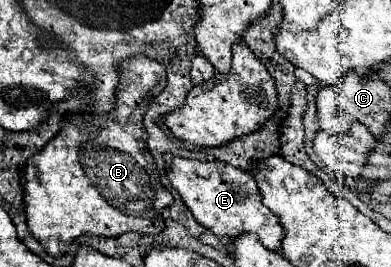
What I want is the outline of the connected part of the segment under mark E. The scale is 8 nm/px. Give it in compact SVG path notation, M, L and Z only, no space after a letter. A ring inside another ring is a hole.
M165 156L165 162L169 164L169 168L165 170L171 186L179 192L181 200L191 210L195 220L205 228L213 230L215 236L235 238L241 232L253 232L259 236L265 248L269 250L281 248L283 228L275 218L275 214L267 206L263 206L259 188L251 172L245 172L241 168L235 168L219 160L203 162L203 160L187 160L179 156Z

